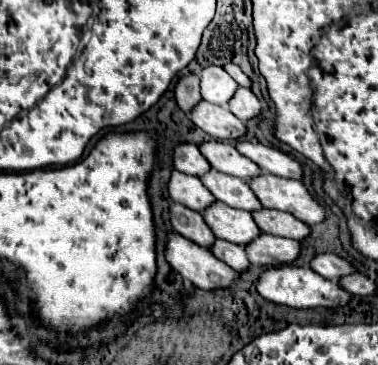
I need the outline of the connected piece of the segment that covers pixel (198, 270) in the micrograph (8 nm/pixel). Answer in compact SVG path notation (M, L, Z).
M173 233L169 237L165 255L171 267L199 289L227 289L239 281L239 273L227 263L217 259L209 249L199 247L181 235Z

